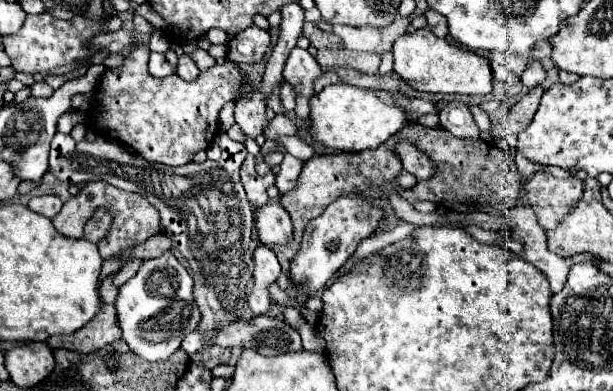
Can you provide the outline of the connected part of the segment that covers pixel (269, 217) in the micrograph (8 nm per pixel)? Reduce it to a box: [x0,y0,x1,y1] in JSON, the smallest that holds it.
[255,202,293,244]

